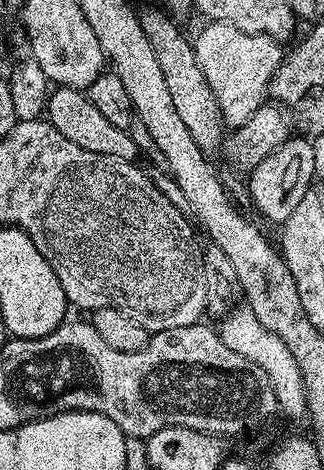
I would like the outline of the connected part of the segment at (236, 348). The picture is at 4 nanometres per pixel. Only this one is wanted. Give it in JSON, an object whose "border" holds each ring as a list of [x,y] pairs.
{"border":[[[244,304],[238,305],[231,313],[225,315],[219,322],[219,333],[223,344],[231,348],[231,352],[239,352],[239,356],[247,356],[251,364],[259,364],[263,372],[271,380],[271,388],[275,392],[280,413],[289,418],[304,419],[308,415],[307,396],[303,388],[303,372],[299,372],[299,364],[295,364],[295,356],[287,349],[287,344],[275,336],[275,332],[267,332],[263,324],[251,312],[251,308]]]}

